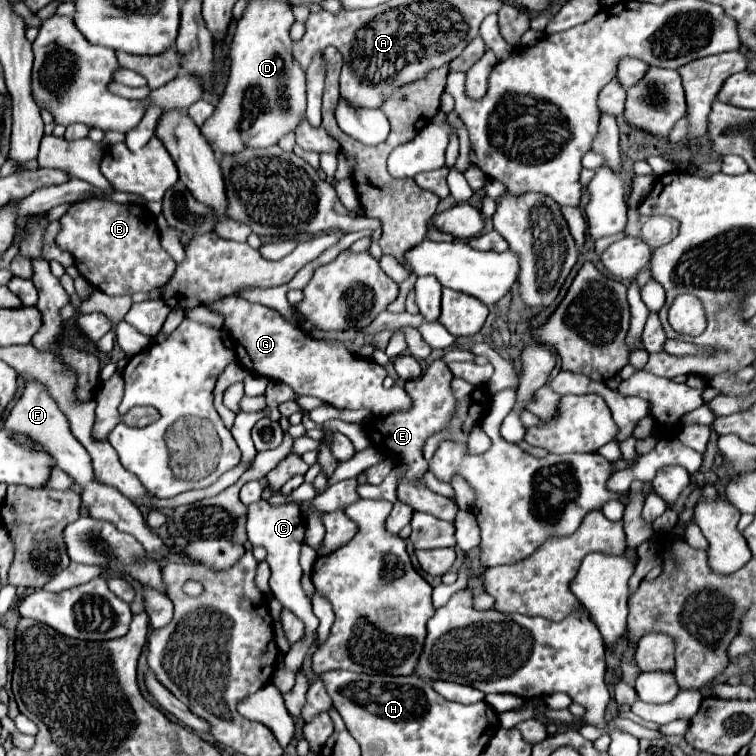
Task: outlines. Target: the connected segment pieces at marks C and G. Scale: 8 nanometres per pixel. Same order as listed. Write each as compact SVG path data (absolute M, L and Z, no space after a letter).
M260 500L260 502L254 502L248 506L246 534L254 546L264 546L268 550L266 562L270 564L270 570L272 570L272 576L270 576L272 594L284 608L292 610L306 624L306 634L310 634L318 628L318 618L314 616L310 598L306 596L306 592L300 584L300 580L302 580L300 548L304 546L304 532L306 532L306 520L300 512L300 506L296 506L296 504L270 506L266 500Z
M230 296L220 298L218 302L214 302L214 306L206 308L224 318L224 328L228 328L234 340L238 360L256 376L284 382L296 394L316 396L336 408L370 408L376 416L384 416L392 410L406 410L410 406L410 396L406 394L402 384L394 384L390 390L382 386L386 370L380 364L376 364L374 360L352 356L346 346L336 346L312 338L302 328L284 320L276 310L268 306Z

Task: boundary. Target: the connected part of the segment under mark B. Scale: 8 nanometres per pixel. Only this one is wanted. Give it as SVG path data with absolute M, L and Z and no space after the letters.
M82 200L74 204L62 218L62 230L56 238L58 246L64 250L70 250L76 268L80 274L98 290L106 292L108 296L124 296L124 294L134 294L134 292L148 292L156 286L164 286L174 270L176 262L170 258L170 254L160 246L160 230L156 226L154 214L140 206L140 204L116 204L112 200Z

